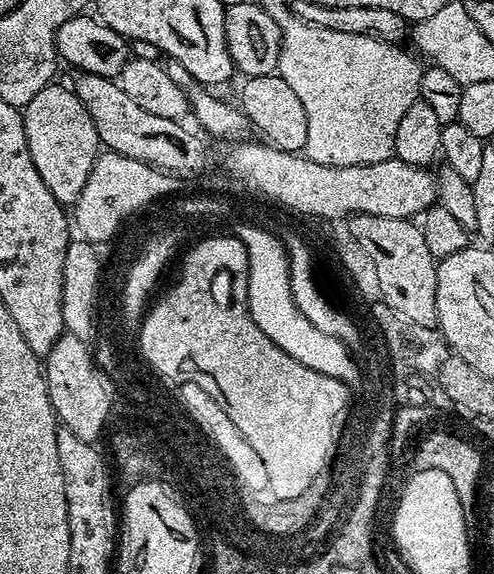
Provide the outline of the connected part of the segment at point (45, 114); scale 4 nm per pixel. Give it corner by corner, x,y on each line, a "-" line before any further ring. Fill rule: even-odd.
51,83
23,107
27,147
35,169
47,183
47,189
61,205
72,207
77,204
79,195
93,170
99,156
99,142
95,123
77,98
72,88
65,89
58,83

